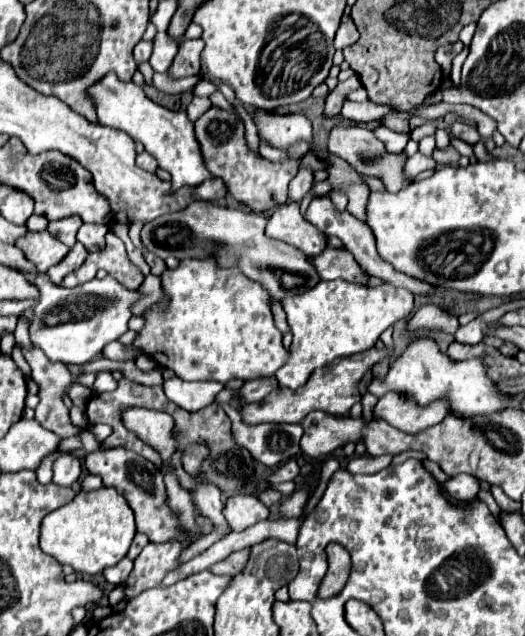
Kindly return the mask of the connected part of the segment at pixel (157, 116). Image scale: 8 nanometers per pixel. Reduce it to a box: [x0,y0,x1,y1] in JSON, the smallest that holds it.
[88,74,214,192]

